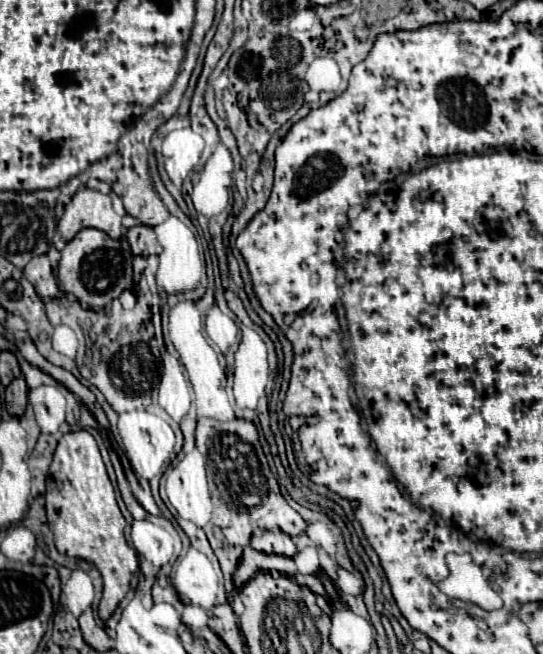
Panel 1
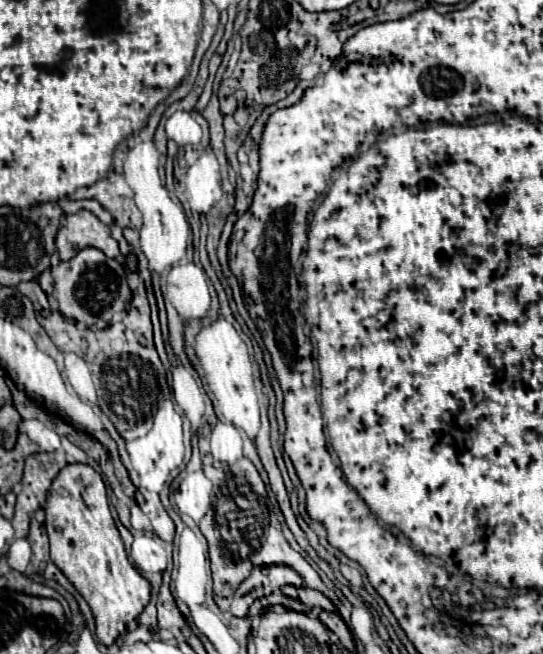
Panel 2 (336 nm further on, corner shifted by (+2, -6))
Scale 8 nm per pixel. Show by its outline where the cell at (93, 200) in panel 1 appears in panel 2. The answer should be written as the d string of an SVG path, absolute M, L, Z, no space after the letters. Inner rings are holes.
M81 209L75 215L67 215L67 223L57 233L55 245L61 261L69 261L73 255L77 255L77 251L85 247L101 249L109 257L119 255L119 245L111 237L109 227L103 225L93 213L85 209Z

